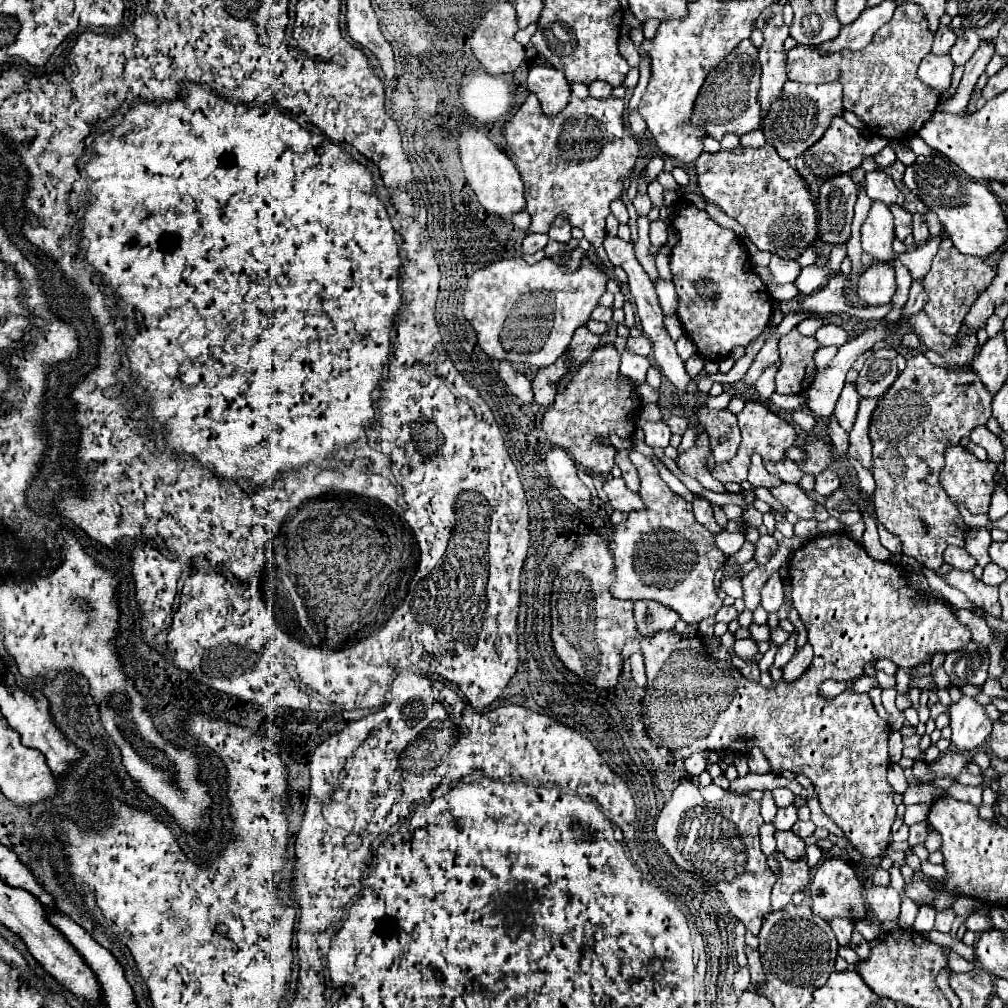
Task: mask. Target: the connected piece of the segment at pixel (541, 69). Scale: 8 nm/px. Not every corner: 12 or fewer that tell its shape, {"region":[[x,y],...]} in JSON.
{"region":[[547,63],[529,71],[527,87],[545,115],[569,105],[569,81]]}

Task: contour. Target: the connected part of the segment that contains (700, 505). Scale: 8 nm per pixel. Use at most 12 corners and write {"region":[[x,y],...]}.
{"region":[[693,497],[693,513],[711,533],[721,531],[713,519],[713,505],[705,497]]}

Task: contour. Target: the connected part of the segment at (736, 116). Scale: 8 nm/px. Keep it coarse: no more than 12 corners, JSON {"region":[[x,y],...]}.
{"region":[[757,47],[709,71],[693,125],[717,141],[761,127]]}

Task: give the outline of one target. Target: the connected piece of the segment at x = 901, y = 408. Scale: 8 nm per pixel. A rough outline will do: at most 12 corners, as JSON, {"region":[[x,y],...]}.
{"region":[[923,353],[869,425],[877,521],[937,569],[965,523],[943,449],[991,417],[977,371]]}

